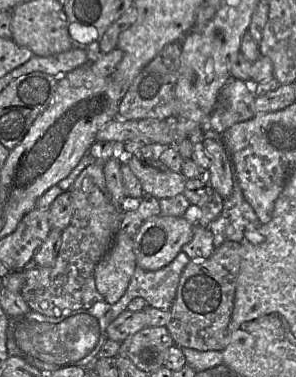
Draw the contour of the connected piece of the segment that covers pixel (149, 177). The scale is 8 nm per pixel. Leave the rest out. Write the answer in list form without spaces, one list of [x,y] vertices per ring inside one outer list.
[[[127,156],[124,161],[140,181],[145,196],[163,199],[183,193],[188,179],[181,172],[165,168],[157,158],[139,160]]]

